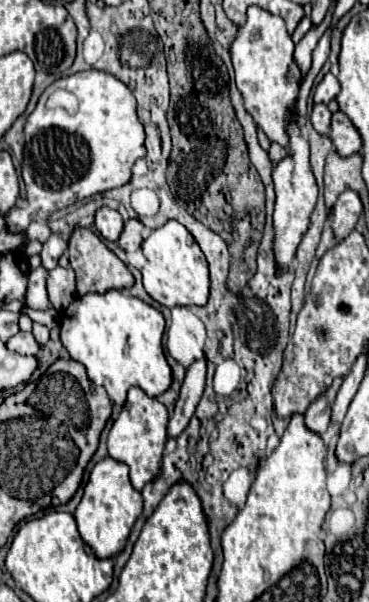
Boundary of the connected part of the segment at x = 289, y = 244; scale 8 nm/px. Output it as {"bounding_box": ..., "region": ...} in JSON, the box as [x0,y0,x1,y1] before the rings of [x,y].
{"bounding_box":[272,111,318,275],"region":[[[296,111],[288,113],[290,117],[294,115],[292,123],[288,125],[290,133],[290,145],[288,145],[288,155],[274,167],[272,179],[274,179],[274,189],[276,189],[276,209],[274,209],[274,241],[272,241],[272,251],[276,259],[276,273],[282,275],[288,271],[288,267],[294,261],[296,249],[306,235],[310,227],[310,215],[314,211],[316,199],[318,199],[318,185],[312,175],[310,163],[308,163],[308,141],[300,135],[296,127]]]}

